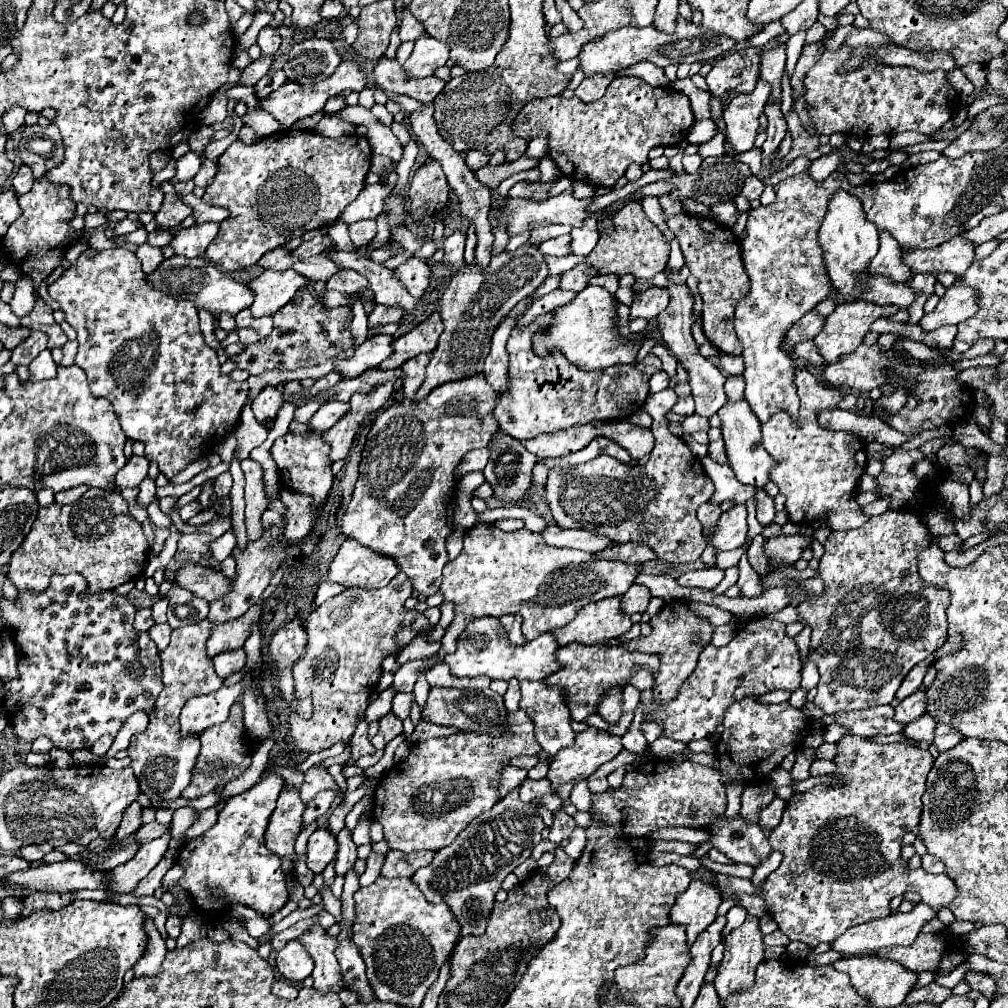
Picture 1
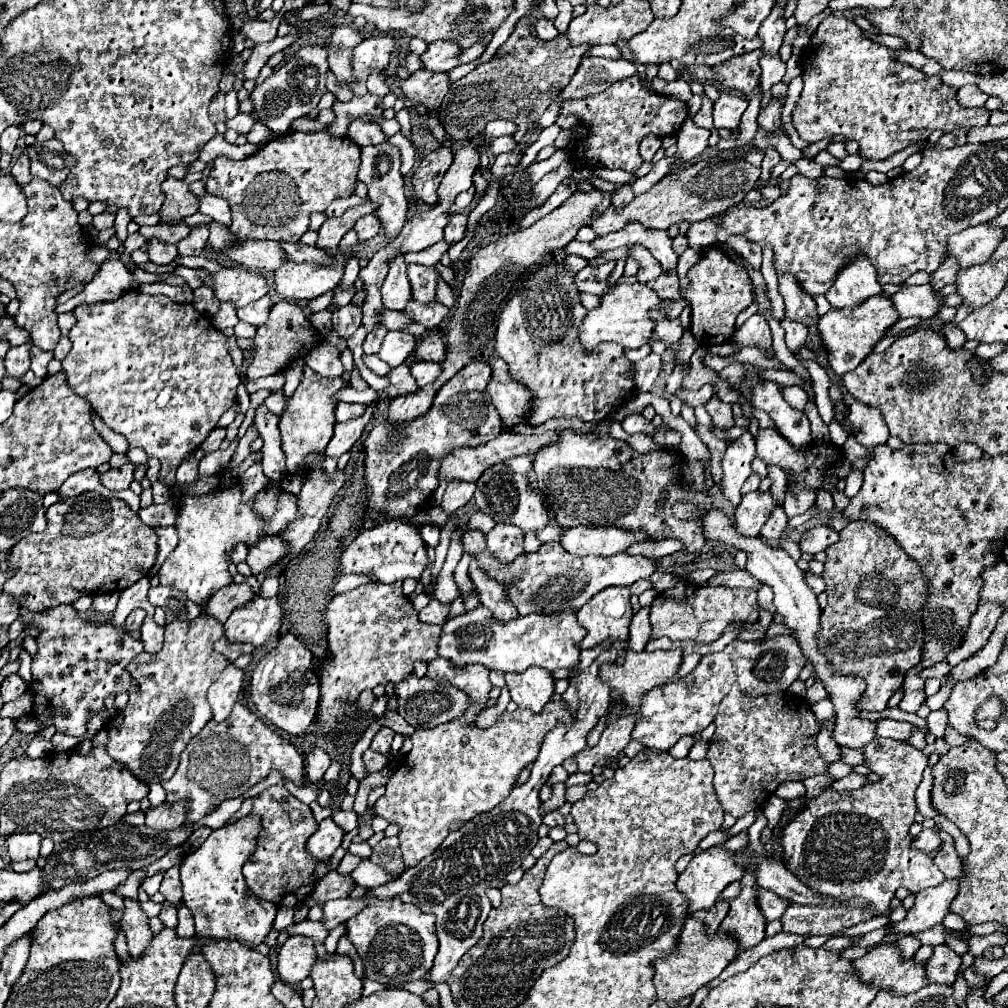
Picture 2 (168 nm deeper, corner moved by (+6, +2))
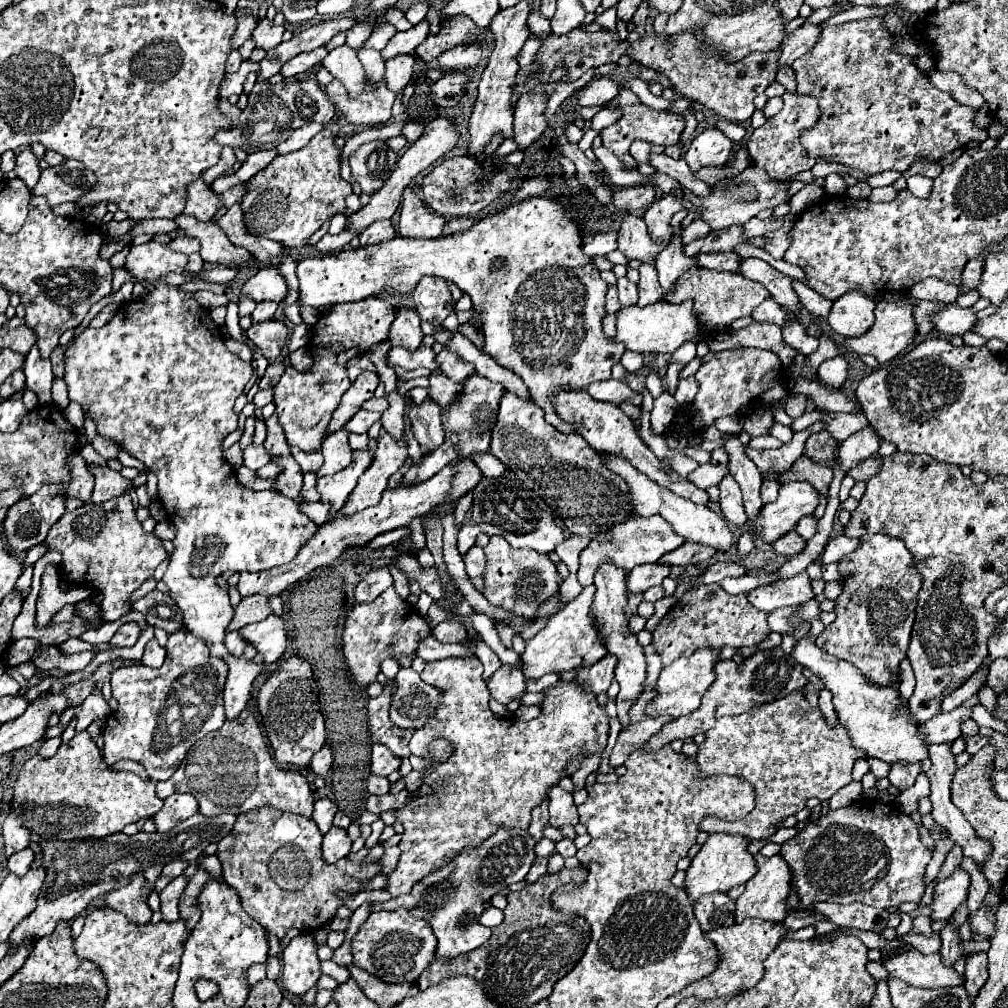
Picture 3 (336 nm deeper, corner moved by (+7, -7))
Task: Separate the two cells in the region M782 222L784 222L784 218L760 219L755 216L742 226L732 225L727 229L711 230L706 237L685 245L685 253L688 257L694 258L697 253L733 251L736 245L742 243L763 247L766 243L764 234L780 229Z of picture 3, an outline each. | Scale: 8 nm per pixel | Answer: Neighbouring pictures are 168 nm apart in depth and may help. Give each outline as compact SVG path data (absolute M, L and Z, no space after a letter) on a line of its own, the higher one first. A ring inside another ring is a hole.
M752 217L752 220L742 225L742 230L745 233L746 238L762 237L765 233L776 231L780 229L780 226L784 222L784 218L768 218L760 219L758 217Z
M732 225L727 229L711 230L706 237L696 239L685 245L685 253L688 257L694 258L697 253L719 253L720 251L733 251L736 245L750 243L756 247L763 247L766 238L746 238L742 227Z

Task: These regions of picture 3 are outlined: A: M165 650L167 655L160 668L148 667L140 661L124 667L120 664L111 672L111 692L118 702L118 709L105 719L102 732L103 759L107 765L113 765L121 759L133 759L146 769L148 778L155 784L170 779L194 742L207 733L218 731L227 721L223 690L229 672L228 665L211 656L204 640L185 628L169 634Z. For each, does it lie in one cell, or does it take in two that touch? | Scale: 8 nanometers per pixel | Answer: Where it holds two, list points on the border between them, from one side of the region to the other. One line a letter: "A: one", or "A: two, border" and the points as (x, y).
A: one

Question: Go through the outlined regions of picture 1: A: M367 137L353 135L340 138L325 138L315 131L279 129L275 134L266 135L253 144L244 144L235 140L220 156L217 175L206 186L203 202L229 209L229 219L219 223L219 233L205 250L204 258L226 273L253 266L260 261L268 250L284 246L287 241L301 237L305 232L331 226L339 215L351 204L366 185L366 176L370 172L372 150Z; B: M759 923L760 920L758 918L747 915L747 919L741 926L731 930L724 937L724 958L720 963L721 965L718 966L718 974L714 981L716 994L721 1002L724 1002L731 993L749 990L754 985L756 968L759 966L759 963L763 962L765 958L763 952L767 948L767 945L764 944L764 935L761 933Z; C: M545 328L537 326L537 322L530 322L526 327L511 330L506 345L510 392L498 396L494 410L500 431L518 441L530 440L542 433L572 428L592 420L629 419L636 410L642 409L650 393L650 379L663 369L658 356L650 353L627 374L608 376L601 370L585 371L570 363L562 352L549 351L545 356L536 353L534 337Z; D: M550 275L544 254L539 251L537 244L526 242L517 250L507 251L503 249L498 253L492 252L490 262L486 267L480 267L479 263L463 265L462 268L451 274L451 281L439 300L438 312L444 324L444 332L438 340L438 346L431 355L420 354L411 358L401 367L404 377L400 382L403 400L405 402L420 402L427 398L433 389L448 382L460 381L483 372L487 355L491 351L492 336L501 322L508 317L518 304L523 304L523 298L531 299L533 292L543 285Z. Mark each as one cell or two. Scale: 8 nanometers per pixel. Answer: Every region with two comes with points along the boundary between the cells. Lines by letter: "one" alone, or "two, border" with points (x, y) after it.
A: one
B: one
C: one
D: two, border (430, 355), (428, 364), (425, 367), (425, 377), (412, 396), (412, 400)

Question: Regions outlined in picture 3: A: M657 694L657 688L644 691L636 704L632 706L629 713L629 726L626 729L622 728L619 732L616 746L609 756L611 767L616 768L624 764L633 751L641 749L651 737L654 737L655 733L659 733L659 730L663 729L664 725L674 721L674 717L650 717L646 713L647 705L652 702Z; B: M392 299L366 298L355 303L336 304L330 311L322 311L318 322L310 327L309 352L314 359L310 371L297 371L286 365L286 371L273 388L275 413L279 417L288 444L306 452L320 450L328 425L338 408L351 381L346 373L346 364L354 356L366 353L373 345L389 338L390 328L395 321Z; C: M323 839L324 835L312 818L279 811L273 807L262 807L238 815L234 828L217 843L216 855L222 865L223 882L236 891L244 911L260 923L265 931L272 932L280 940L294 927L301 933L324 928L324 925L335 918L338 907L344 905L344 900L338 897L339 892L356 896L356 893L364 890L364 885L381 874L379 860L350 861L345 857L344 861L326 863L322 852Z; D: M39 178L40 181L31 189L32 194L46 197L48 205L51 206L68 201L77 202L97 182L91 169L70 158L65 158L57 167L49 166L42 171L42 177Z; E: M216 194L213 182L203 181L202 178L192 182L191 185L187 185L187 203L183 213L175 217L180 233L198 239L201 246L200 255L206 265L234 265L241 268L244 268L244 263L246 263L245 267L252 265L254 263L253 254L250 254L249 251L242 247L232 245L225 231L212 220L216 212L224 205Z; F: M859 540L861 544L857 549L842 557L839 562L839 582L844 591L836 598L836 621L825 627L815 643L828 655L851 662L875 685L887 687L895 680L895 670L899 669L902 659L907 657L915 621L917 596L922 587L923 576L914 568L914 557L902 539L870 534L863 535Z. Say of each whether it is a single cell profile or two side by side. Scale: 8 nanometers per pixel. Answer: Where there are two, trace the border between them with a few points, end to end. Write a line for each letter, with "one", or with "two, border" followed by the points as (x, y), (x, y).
A: one
B: one
C: one
D: one
E: two, border (183, 213), (186, 212), (201, 221), (211, 220)
F: one

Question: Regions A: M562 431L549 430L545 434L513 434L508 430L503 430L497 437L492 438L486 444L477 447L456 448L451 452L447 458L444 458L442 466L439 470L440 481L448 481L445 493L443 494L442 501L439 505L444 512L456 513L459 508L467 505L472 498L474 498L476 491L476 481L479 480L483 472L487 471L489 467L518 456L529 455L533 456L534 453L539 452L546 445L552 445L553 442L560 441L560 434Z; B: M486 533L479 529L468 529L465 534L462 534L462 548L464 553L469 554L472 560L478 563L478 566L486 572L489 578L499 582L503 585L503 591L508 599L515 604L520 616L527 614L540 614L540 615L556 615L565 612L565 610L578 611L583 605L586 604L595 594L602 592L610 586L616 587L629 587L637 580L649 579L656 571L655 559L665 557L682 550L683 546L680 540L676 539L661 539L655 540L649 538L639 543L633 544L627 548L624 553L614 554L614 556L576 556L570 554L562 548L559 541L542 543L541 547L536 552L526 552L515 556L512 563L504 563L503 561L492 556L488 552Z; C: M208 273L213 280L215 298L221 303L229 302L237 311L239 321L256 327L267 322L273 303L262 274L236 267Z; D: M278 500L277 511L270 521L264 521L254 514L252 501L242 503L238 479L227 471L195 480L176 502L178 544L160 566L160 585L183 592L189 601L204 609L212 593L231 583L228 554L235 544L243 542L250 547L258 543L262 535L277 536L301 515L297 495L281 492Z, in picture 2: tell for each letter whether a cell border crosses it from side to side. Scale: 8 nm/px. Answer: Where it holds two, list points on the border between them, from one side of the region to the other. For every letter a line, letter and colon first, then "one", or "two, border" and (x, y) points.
A: two, border (448, 481), (452, 479), (475, 481)
B: two, border (625, 552), (645, 555), (654, 560)
C: two, border (268, 294), (262, 295), (236, 310)
D: one

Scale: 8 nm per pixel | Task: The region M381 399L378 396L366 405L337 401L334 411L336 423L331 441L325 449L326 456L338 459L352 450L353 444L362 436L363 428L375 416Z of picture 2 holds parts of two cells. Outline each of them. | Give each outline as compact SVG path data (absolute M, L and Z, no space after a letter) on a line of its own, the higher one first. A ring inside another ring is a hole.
M381 396L372 399L371 403L365 405L364 414L358 418L350 418L343 423L335 423L333 436L325 449L326 456L338 459L352 450L353 444L362 436L363 428L375 416L376 409L381 404L381 399Z
M337 401L334 411L336 423L343 423L350 418L358 418L364 414L364 410L365 405L363 404Z

